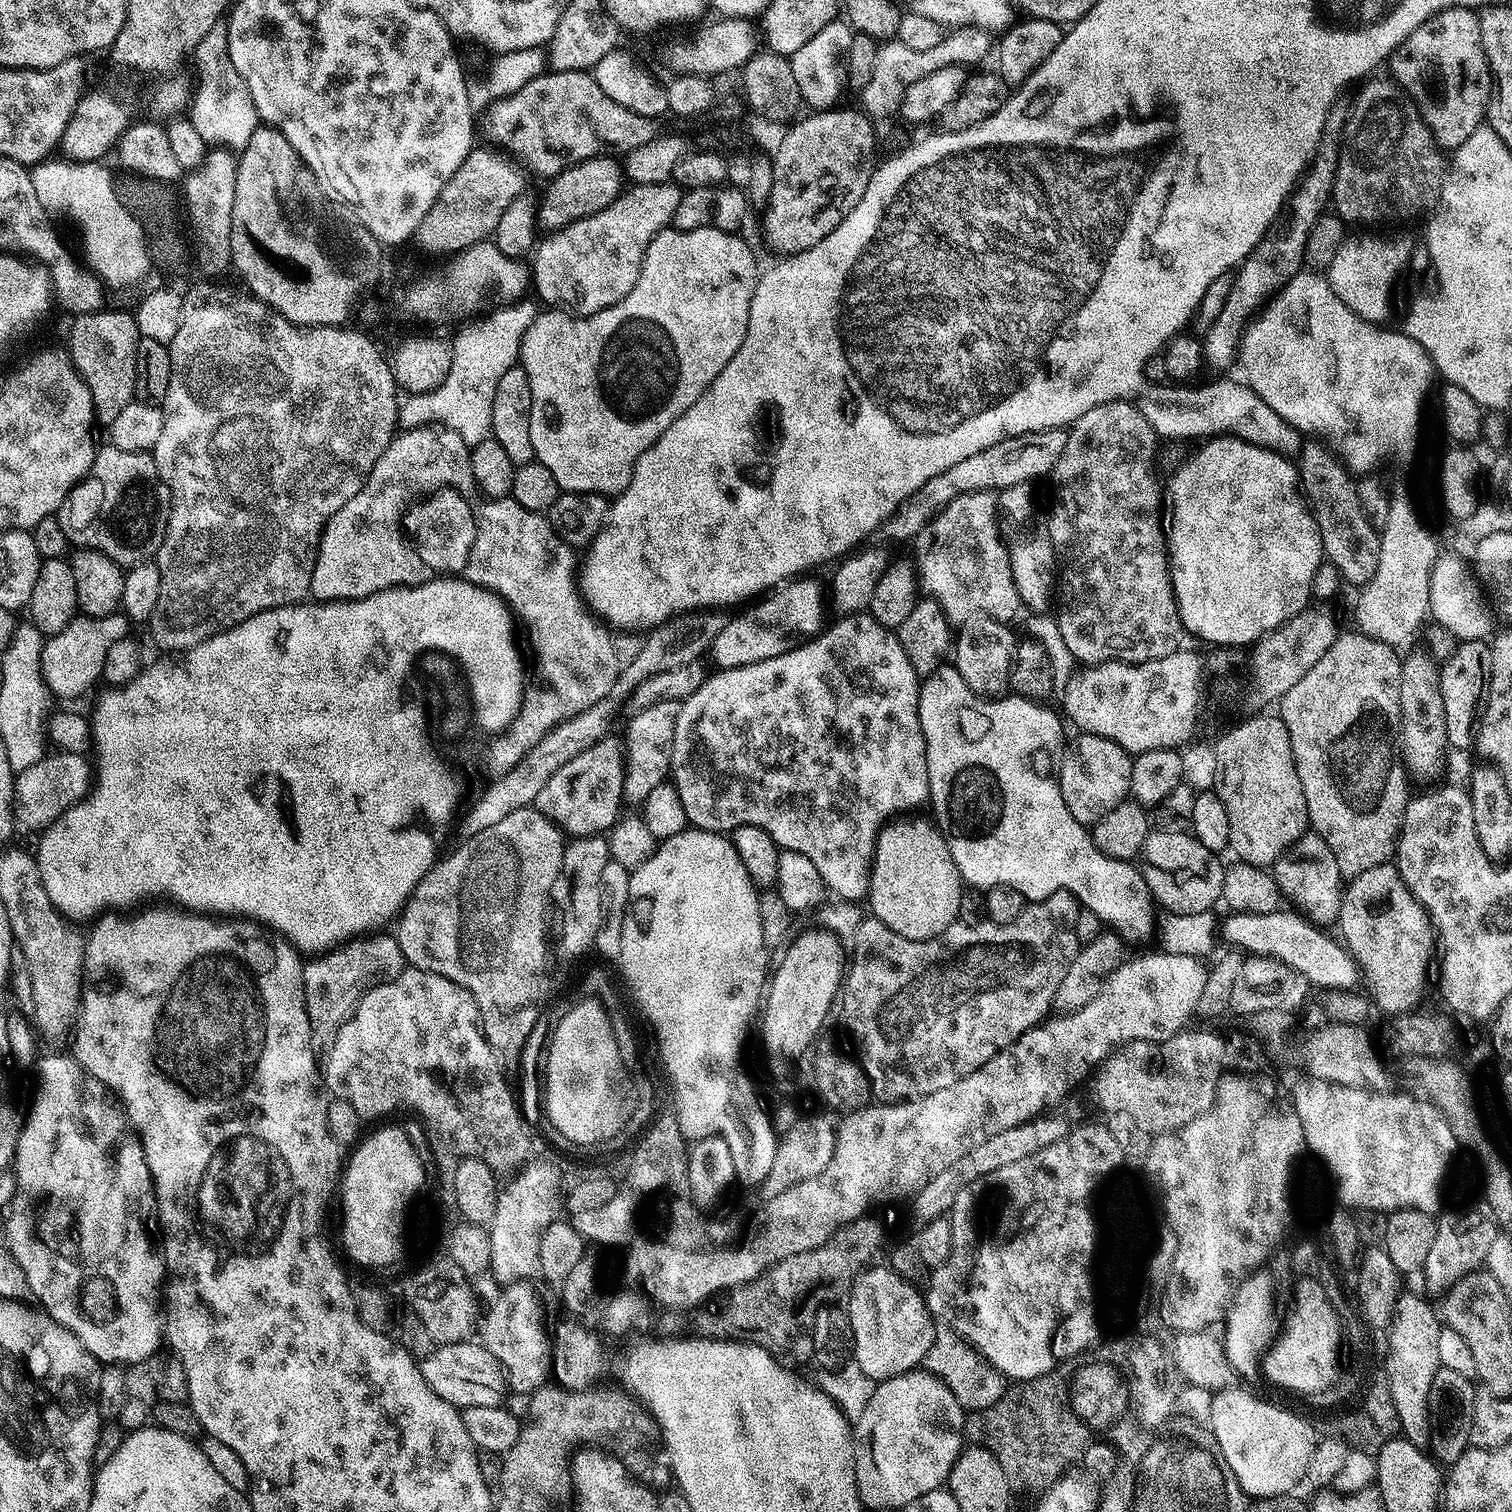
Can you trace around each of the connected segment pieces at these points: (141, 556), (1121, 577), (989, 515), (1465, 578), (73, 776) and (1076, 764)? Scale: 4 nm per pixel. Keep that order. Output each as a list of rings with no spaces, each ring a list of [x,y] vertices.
[[[105,446],[97,451],[87,476],[72,487],[62,502],[58,519],[69,545],[93,548],[127,570],[155,557],[162,546],[171,509],[172,492],[160,477],[152,452]]]
[[[1117,398],[1094,406],[1094,410],[1086,410],[1086,414],[1082,414],[1082,418],[1078,418],[1075,424],[1071,425],[1066,440],[1066,450],[1062,450],[1062,458],[1058,458],[1054,470],[1050,473],[1051,479],[1054,479],[1052,484],[1054,494],[1048,514],[1056,514],[1058,510],[1068,508],[1068,524],[1064,524],[1060,532],[1056,532],[1056,536],[1060,536],[1060,550],[1057,550],[1058,546],[1054,546],[1058,576],[1064,579],[1064,592],[1068,592],[1068,600],[1064,600],[1064,616],[1055,613],[1056,625],[1058,630],[1064,628],[1062,642],[1068,640],[1066,646],[1070,649],[1070,654],[1074,654],[1074,658],[1084,666],[1104,664],[1108,660],[1123,660],[1125,664],[1141,664],[1147,660],[1166,658],[1170,654],[1181,651],[1183,644],[1180,643],[1186,640],[1184,623],[1178,606],[1172,608],[1176,595],[1174,590],[1168,592],[1169,586],[1172,585],[1172,573],[1164,576],[1164,567],[1168,565],[1168,549],[1160,552],[1160,538],[1166,532],[1164,528],[1156,532],[1156,521],[1162,516],[1152,516],[1152,504],[1162,504],[1162,484],[1156,481],[1155,472],[1156,443],[1158,443],[1156,431],[1152,429],[1142,410],[1138,410],[1135,403]]]
[[[991,491],[966,492],[937,512],[914,541],[914,546],[917,546],[914,558],[918,563],[918,575],[923,591],[931,594],[940,603],[953,625],[963,624],[964,620],[975,612],[987,612],[996,620],[1005,622],[1012,622],[1012,619],[1022,612],[1019,590],[1012,573],[1010,548],[1002,535],[1002,524],[1000,528],[999,523],[1001,524],[998,519],[998,500]]]
[[[1453,554],[1445,555],[1441,555],[1432,568],[1431,619],[1450,630],[1460,642],[1491,637],[1494,632],[1494,629],[1492,630],[1493,609],[1486,599],[1485,589],[1474,575],[1469,561],[1461,560]]]
[[[59,750],[46,754],[30,770],[17,773],[14,778],[14,816],[28,828],[43,830],[59,816],[66,814],[88,795],[94,784],[94,768],[88,756]]]
[[[1077,735],[1077,740],[1065,747],[1058,761],[1062,802],[1077,822],[1085,826],[1097,824],[1114,806],[1130,796],[1130,770],[1133,757],[1110,738]]]

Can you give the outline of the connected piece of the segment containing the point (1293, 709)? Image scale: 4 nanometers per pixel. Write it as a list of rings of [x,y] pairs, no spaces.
[[[1359,630],[1352,632],[1341,631],[1336,637],[1336,641],[1286,690],[1286,694],[1278,701],[1278,714],[1282,722],[1286,722],[1286,730],[1290,730],[1290,746],[1294,754],[1294,762],[1298,770],[1298,782],[1302,782],[1302,794],[1306,794],[1306,810],[1308,811],[1308,823],[1311,831],[1319,834],[1330,846],[1330,851],[1334,854],[1334,859],[1338,861],[1338,870],[1341,877],[1351,878],[1362,874],[1362,870],[1370,870],[1370,866],[1387,864],[1393,859],[1396,850],[1396,841],[1400,835],[1400,823],[1404,820],[1404,811],[1410,799],[1408,792],[1409,769],[1406,767],[1403,755],[1398,754],[1398,737],[1401,733],[1402,706],[1399,704],[1399,678],[1402,656],[1393,645],[1382,642],[1378,638],[1368,636]]]

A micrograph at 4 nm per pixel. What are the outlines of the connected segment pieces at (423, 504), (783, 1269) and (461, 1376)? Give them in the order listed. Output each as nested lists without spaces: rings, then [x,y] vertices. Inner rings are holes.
[[[456,486],[433,488],[407,505],[402,528],[425,569],[436,574],[460,574],[468,565],[476,541],[476,513]]]
[[[823,1244],[814,1250],[790,1254],[790,1258],[782,1258],[773,1268],[767,1268],[758,1279],[744,1284],[744,1292],[736,1292],[736,1296],[732,1296],[732,1308],[728,1308],[728,1324],[732,1324],[732,1332],[740,1332],[740,1342],[757,1344],[759,1348],[775,1356],[785,1368],[795,1369],[795,1364],[804,1364],[811,1356],[817,1355],[812,1333],[817,1310],[829,1302],[840,1302],[847,1297],[852,1279],[861,1264],[862,1261],[857,1256],[848,1254],[840,1244],[836,1244],[832,1252],[826,1250]]]
[[[480,1342],[442,1344],[433,1347],[431,1354],[419,1361],[422,1378],[446,1402],[461,1410],[468,1407],[498,1407],[505,1403],[506,1375],[499,1361]]]

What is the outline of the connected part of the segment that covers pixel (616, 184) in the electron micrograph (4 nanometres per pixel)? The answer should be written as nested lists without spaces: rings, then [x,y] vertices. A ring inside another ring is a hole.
[[[595,156],[578,162],[547,181],[544,193],[540,196],[540,205],[535,205],[536,223],[545,233],[557,232],[559,228],[570,226],[598,210],[606,210],[610,202],[620,197],[626,184],[621,161],[612,156]]]

